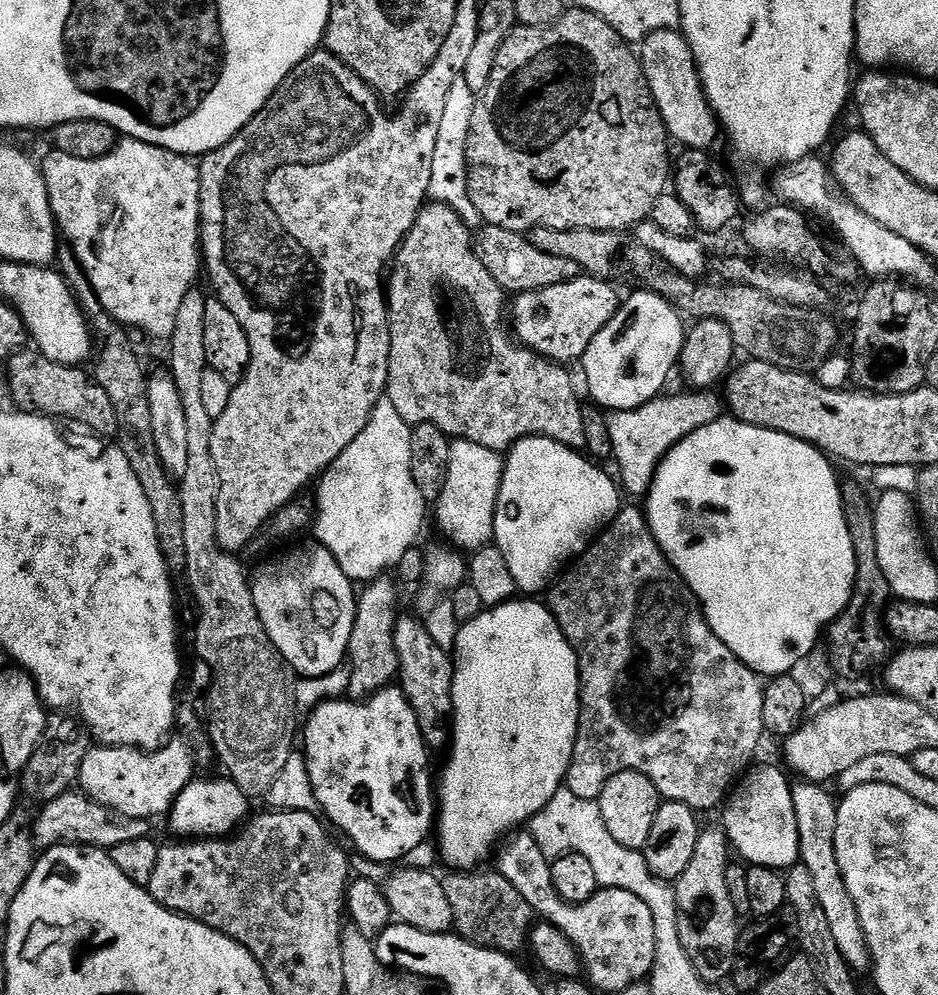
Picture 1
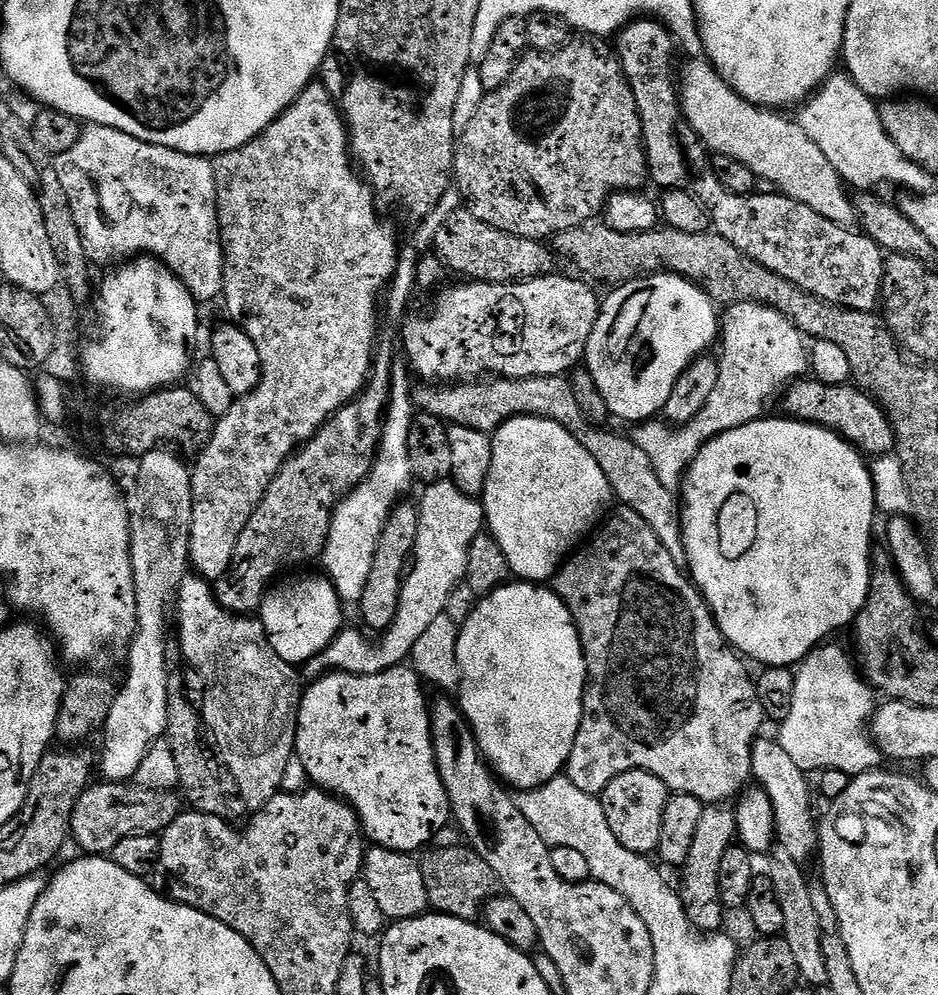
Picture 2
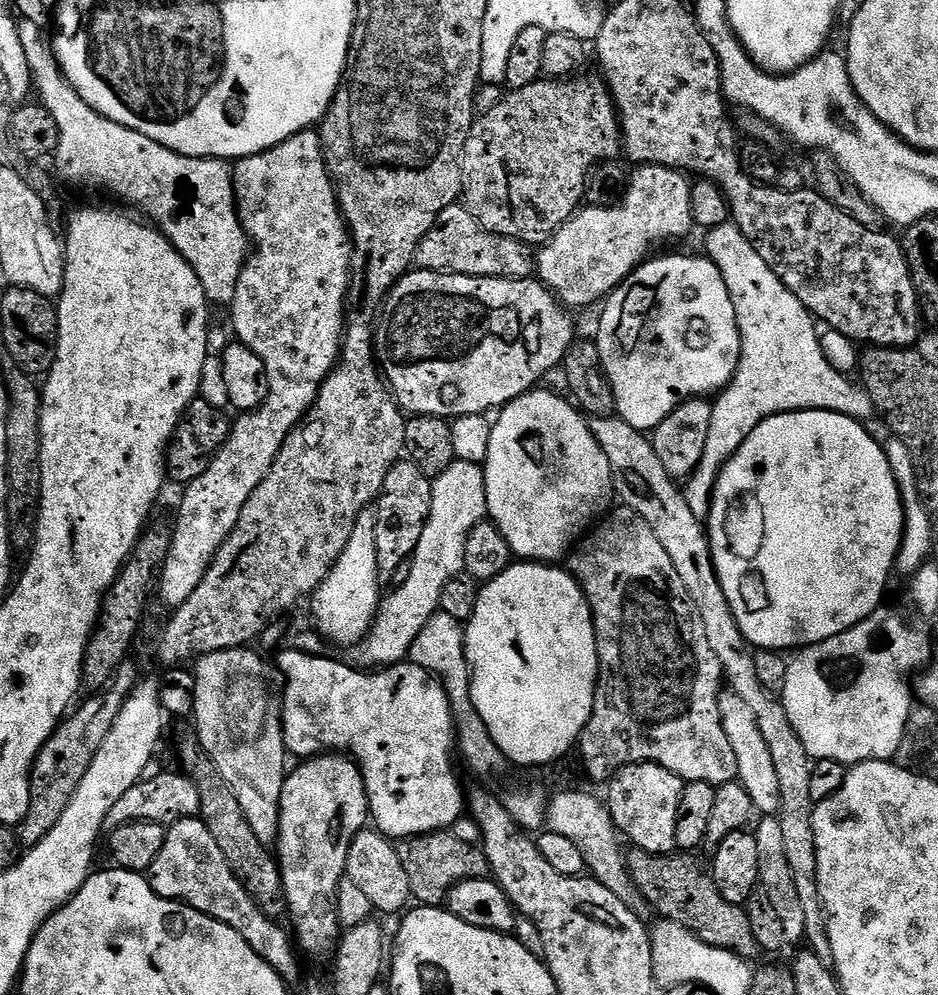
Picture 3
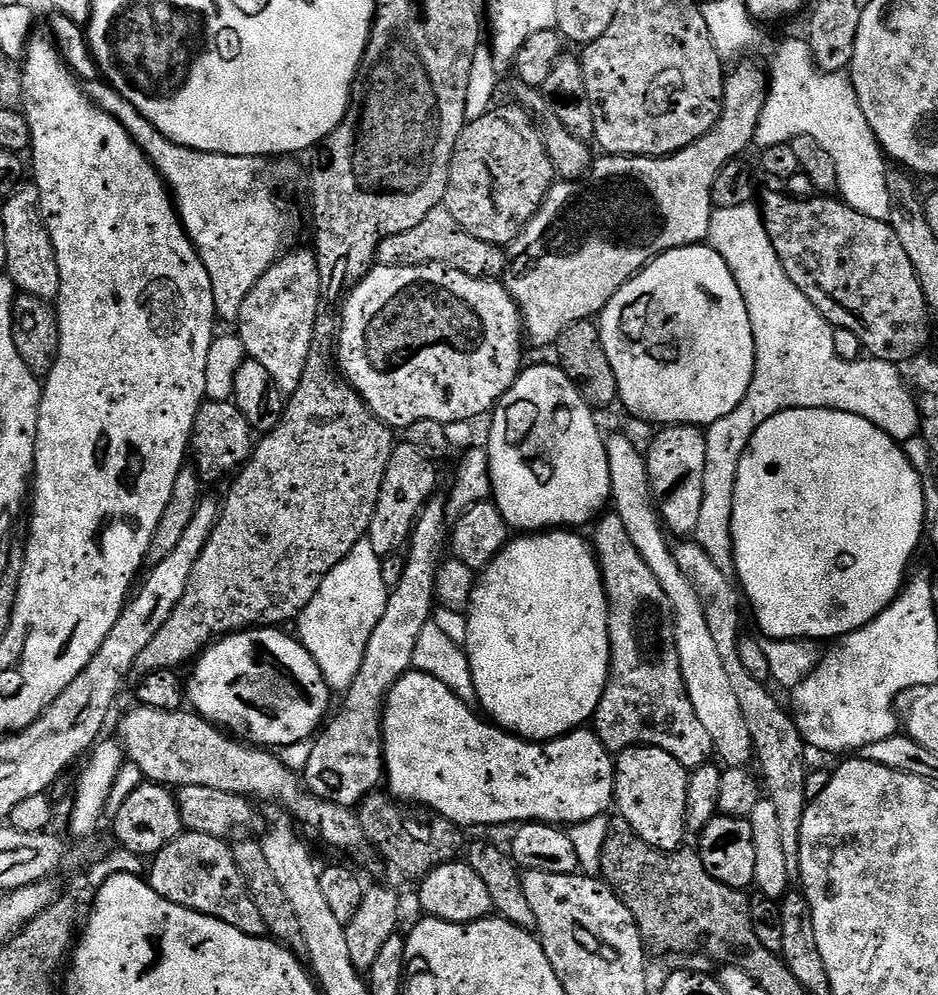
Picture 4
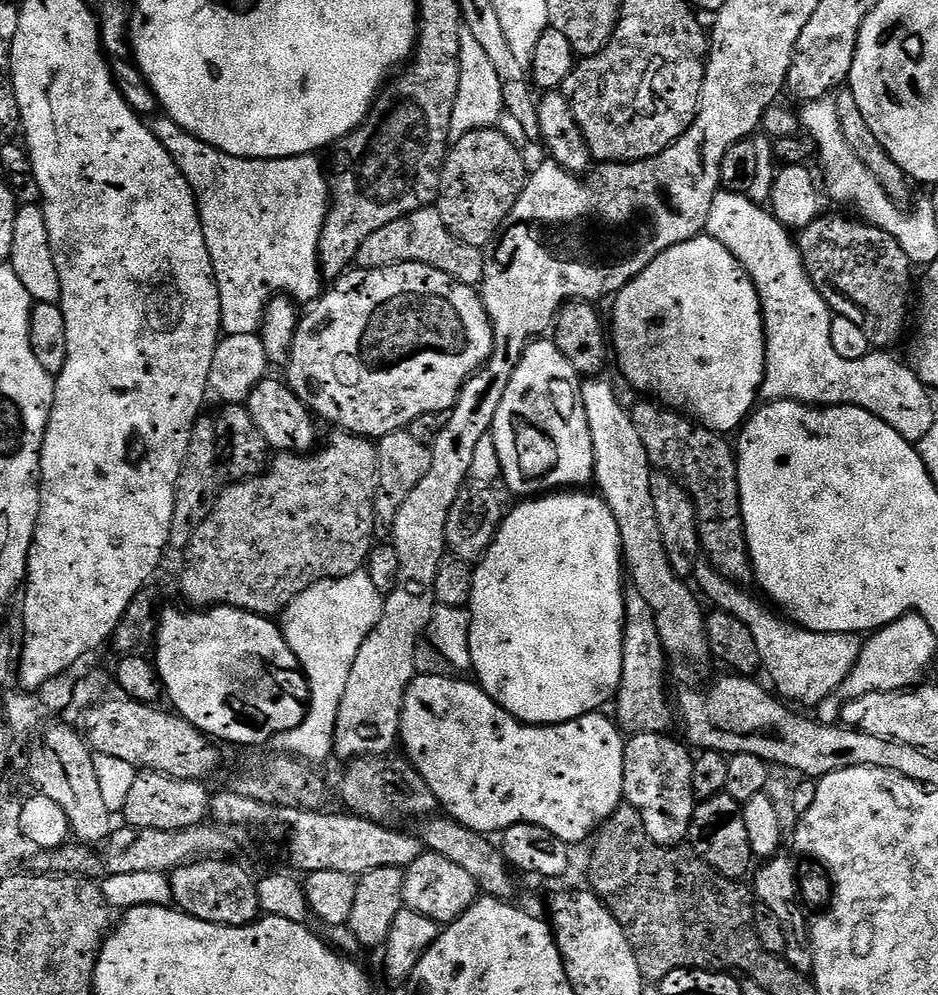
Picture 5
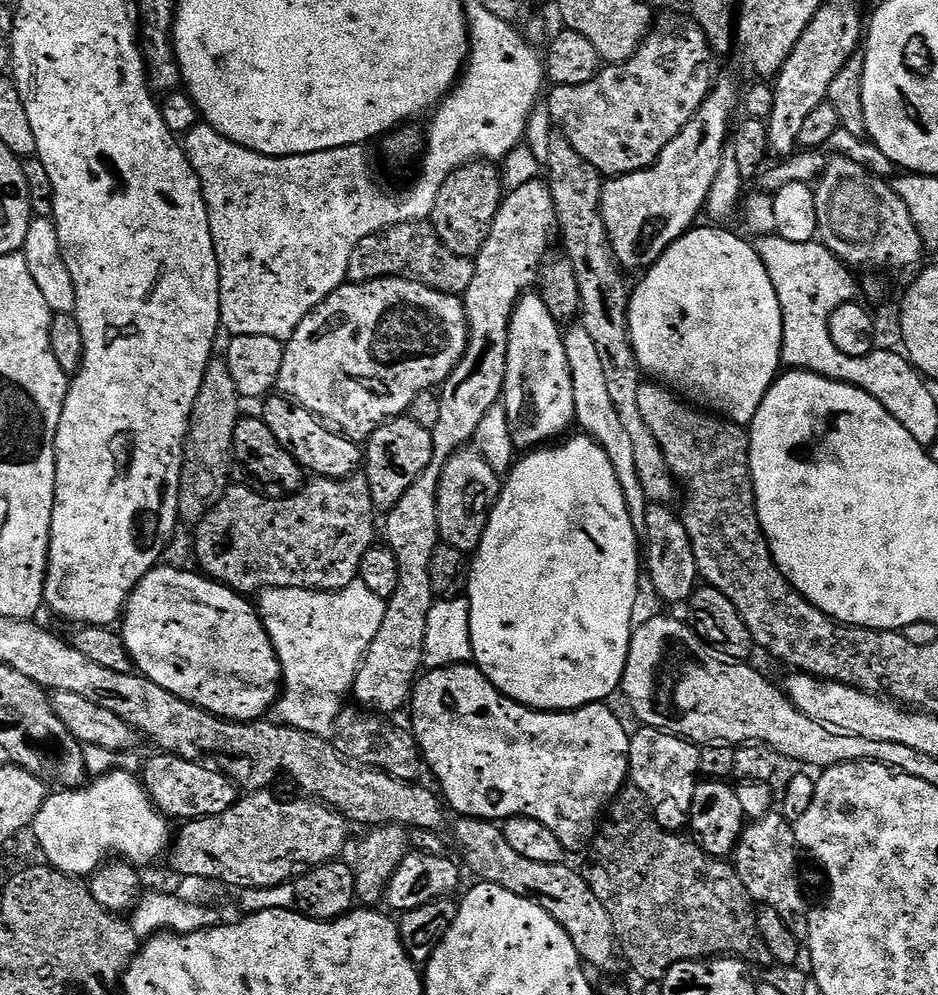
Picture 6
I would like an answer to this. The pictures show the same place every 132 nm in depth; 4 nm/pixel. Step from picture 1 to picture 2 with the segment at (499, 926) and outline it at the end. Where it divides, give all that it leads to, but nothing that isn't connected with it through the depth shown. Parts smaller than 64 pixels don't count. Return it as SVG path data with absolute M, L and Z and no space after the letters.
M470 846L432 848L419 857L419 862L422 878L426 881L428 906L433 913L475 921L481 915L484 905L501 895L500 880L494 870L490 870L486 858L479 856Z

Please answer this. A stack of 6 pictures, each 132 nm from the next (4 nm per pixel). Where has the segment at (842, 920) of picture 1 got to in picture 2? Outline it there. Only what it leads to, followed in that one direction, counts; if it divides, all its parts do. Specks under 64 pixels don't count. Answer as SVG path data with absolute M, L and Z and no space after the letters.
M757 739L752 746L752 775L755 783L759 787L764 788L770 794L770 804L774 806L774 816L776 818L776 840L779 847L786 850L786 854L790 854L790 858L794 858L794 862L798 862L802 866L807 865L807 860L817 855L820 846L820 829L818 827L818 816L812 813L812 792L814 796L814 788L808 785L809 777L806 773L794 764L793 759L786 754L782 746L775 740Z

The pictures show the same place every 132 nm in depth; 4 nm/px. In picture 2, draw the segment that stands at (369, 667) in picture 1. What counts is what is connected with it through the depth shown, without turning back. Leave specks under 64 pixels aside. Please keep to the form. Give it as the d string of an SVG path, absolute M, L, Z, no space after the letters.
M397 503L396 507L388 513L386 526L382 526L382 534L378 538L378 546L374 550L374 562L370 562L370 578L366 578L366 590L362 590L362 598L358 602L360 616L364 619L363 627L365 629L373 628L373 630L368 630L376 634L383 634L392 625L398 614L400 591L404 585L402 565L406 558L416 551L420 509L415 503L404 503Z

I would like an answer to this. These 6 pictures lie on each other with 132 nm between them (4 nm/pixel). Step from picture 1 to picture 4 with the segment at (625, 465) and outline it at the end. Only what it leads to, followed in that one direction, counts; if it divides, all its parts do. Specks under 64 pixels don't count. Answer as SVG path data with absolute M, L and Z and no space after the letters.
M755 203L742 206L726 206L717 208L710 218L707 247L722 254L722 262L730 266L730 274L734 274L734 282L738 282L738 290L742 290L742 298L746 302L746 310L750 314L750 326L754 334L754 374L750 382L750 390L746 390L746 398L726 418L718 418L718 422L707 425L706 438L706 474L704 475L704 497L702 511L698 517L698 526L694 539L702 550L710 556L714 566L722 570L722 574L731 577L736 570L734 546L732 545L732 511L734 510L734 482L738 482L738 462L758 426L774 414L785 412L791 408L825 408L831 412L845 412L866 418L878 430L886 433L891 440L903 442L914 438L920 432L920 410L917 399L910 391L909 385L900 376L897 365L885 360L861 358L858 360L843 360L838 358L834 350L834 334L832 325L790 282L786 270L778 262L778 254L774 254L774 246L770 236L766 234L764 220Z

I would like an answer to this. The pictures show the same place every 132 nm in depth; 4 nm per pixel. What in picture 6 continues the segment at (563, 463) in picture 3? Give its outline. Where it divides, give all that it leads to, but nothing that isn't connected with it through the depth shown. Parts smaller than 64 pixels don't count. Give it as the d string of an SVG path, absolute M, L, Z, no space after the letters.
M525 294L516 301L508 322L508 353L506 354L506 374L504 375L504 391L502 408L508 415L506 431L512 437L512 447L516 450L535 450L549 442L555 441L568 427L573 427L576 411L572 375L568 365L568 355L564 349L565 337L560 336L561 325L546 310L546 302L538 294Z

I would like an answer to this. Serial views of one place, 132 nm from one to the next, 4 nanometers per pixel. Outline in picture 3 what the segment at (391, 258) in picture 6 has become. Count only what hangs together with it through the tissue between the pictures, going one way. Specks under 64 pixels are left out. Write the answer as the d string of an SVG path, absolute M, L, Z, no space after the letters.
M460 202L450 205L446 210L442 210L442 214L438 214L438 222L434 222L430 234L422 238L416 250L414 264L417 269L425 272L511 280L529 279L536 271L536 257L529 245L486 230Z

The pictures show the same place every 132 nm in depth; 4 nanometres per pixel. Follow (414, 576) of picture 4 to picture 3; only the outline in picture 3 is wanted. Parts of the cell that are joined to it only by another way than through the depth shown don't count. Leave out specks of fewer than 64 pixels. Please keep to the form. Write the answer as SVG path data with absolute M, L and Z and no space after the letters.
M314 756L285 775L280 799L280 839L274 848L288 899L287 915L301 920L300 944L312 952L324 952L327 948L329 951L340 943L338 886L346 879L350 846L358 833L365 831L369 820L366 782L360 765L351 756Z

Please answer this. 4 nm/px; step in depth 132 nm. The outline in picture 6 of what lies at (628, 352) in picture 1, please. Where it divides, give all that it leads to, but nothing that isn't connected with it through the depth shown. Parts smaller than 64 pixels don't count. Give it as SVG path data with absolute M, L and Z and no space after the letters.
M708 226L712 228L693 227L691 230L680 236L670 247L656 259L643 273L644 281L635 285L628 302L628 336L632 340L632 349L636 355L636 362L639 371L649 372L653 381L659 382L663 387L673 391L677 396L683 398L687 403L703 410L709 414L715 414L721 420L730 424L741 426L751 425L753 418L758 414L770 386L775 382L778 373L782 368L780 358L781 334L784 323L781 318L780 303L776 291L770 282L769 274L760 261L755 247L744 236L735 232L723 232L723 227Z

